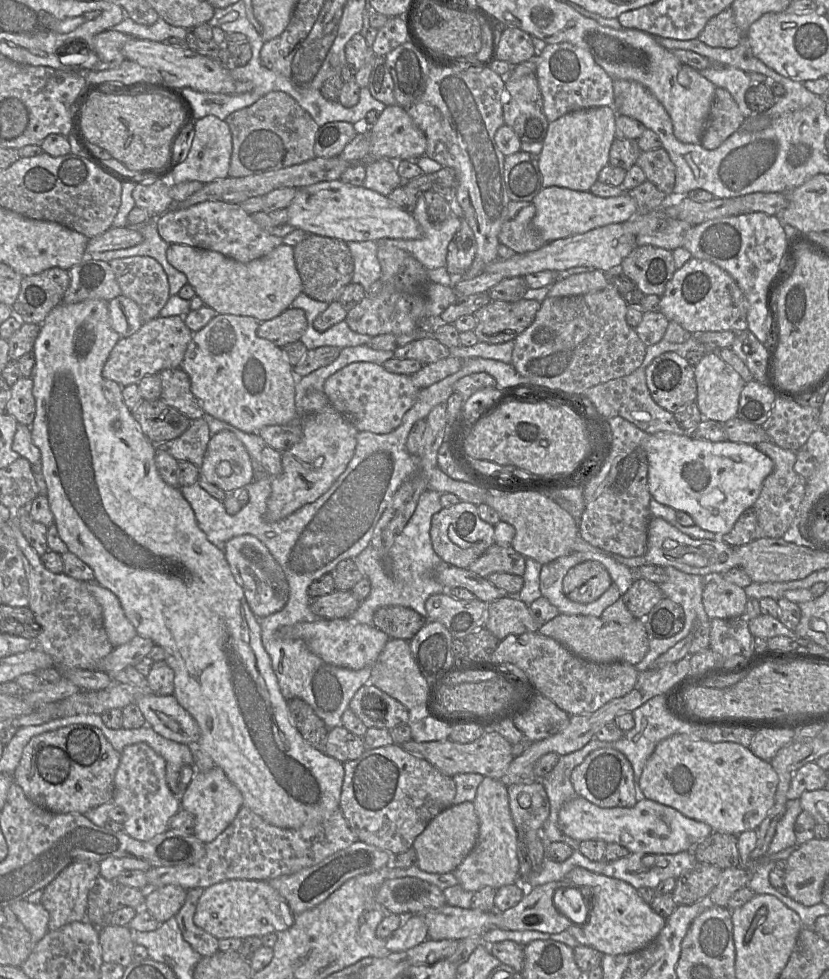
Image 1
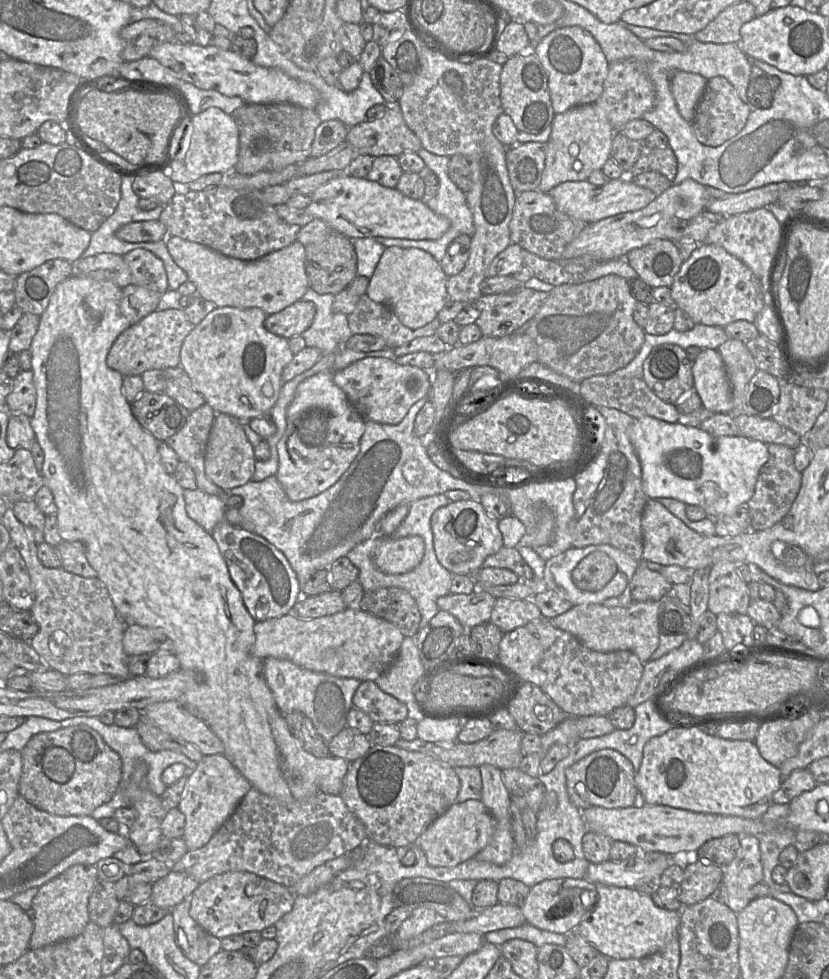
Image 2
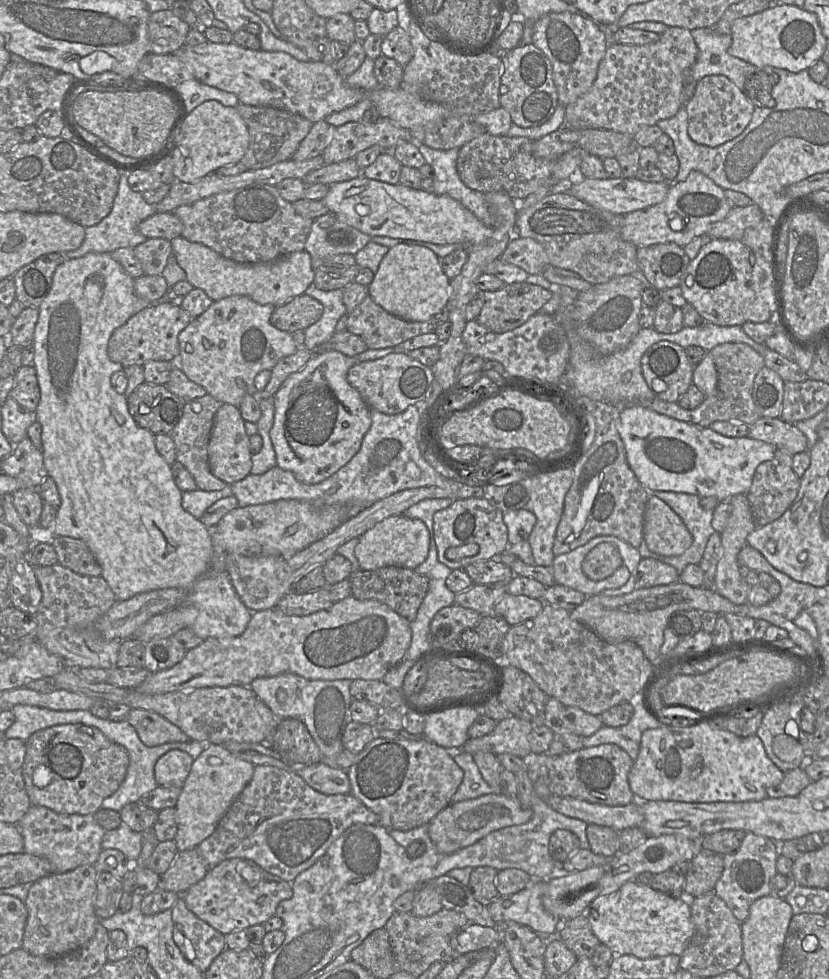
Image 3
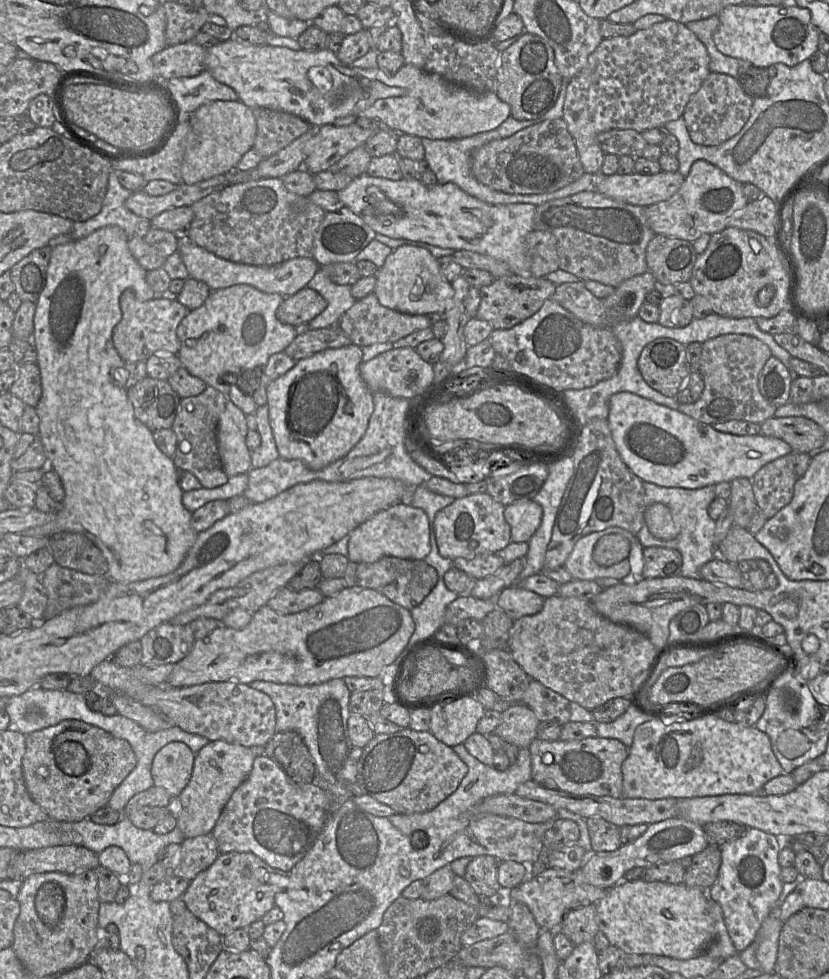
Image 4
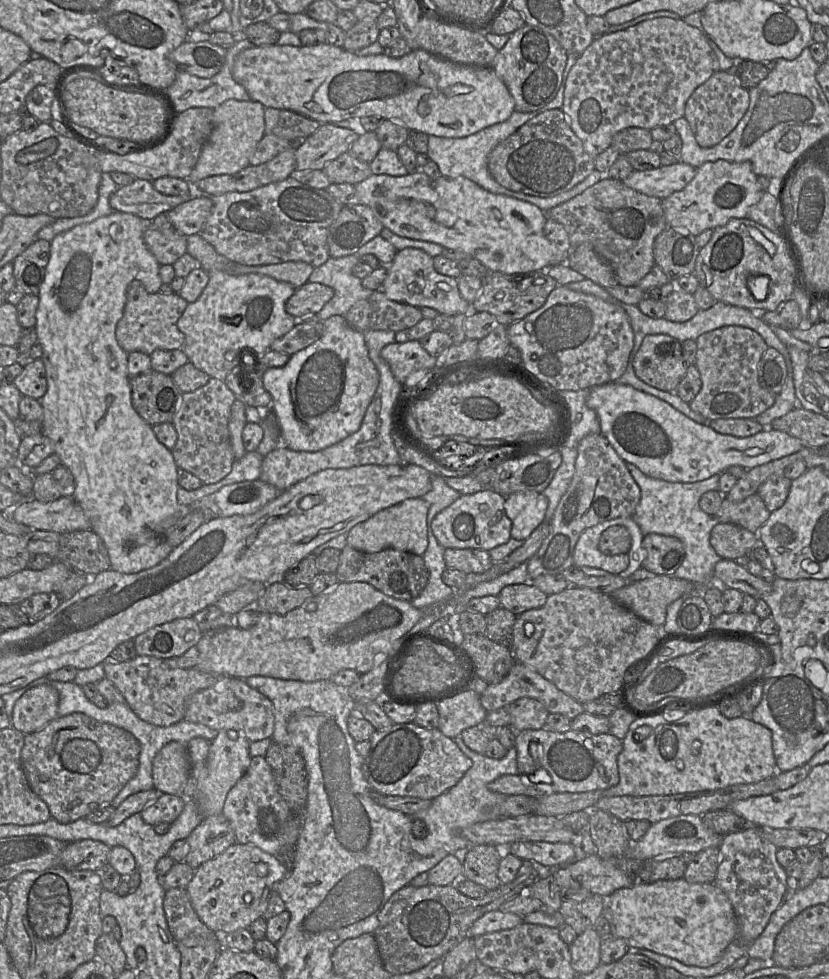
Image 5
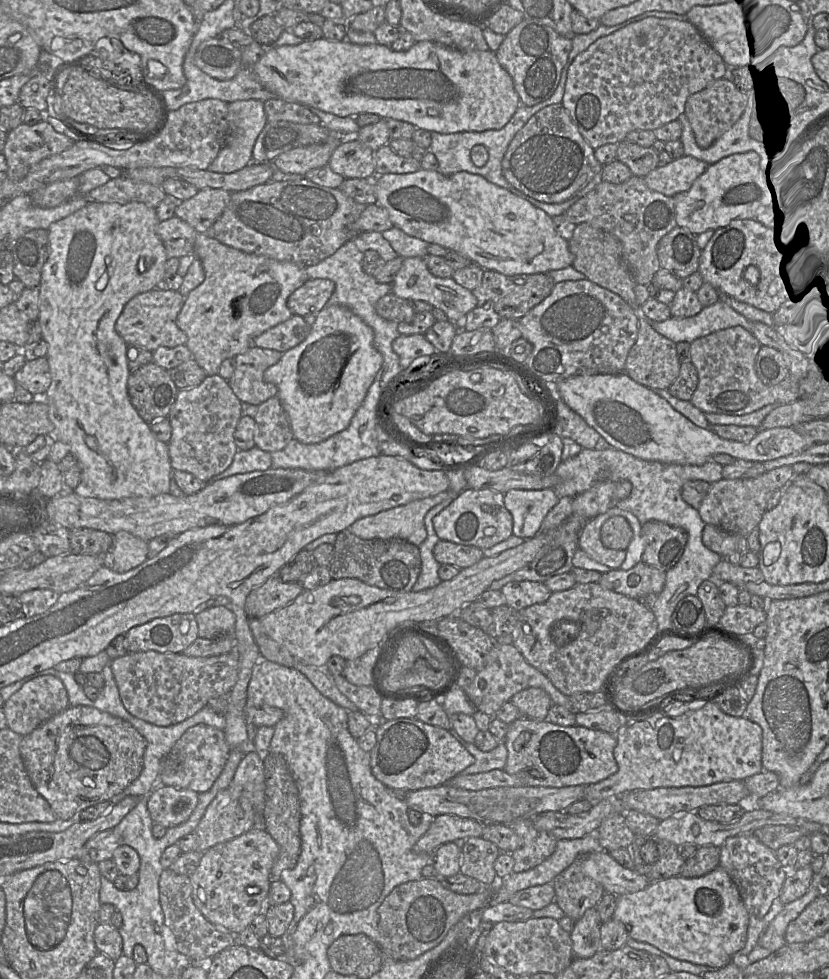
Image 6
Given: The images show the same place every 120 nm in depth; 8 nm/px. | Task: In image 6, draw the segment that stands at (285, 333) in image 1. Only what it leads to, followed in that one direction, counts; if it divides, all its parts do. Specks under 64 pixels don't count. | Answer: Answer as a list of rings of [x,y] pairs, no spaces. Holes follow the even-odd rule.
[[[307,279],[303,285],[290,294],[287,305],[293,315],[317,315],[335,290],[335,283],[330,279]]]

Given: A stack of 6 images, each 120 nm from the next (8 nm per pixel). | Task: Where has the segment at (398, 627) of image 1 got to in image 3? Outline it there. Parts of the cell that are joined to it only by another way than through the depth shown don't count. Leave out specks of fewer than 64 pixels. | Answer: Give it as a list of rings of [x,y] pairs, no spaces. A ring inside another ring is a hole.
[[[386,566],[376,570],[358,570],[349,577],[352,595],[360,600],[378,600],[410,623],[415,620],[429,588],[429,580],[415,569]]]

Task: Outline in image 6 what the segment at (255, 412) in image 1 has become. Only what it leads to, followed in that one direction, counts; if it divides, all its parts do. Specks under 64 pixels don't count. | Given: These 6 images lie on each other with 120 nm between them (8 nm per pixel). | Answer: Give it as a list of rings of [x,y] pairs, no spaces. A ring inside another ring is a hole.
[[[205,233],[197,234],[194,254],[202,262],[205,279],[185,297],[176,323],[187,335],[185,345],[192,352],[193,358],[205,370],[207,376],[211,376],[218,374],[219,367],[225,359],[243,353],[254,345],[255,337],[293,315],[287,300],[290,294],[307,280],[306,267],[289,261],[278,261],[262,255],[245,253]]]

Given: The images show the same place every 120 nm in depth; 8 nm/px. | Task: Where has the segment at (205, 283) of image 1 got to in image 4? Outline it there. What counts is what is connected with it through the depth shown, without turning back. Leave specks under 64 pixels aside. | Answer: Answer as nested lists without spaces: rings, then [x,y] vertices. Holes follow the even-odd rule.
[[[179,239],[178,252],[190,277],[207,283],[212,290],[227,288],[237,284],[248,284],[262,292],[278,293],[287,297],[306,287],[320,267],[314,258],[306,257],[297,257],[270,266],[236,263],[216,256],[189,239]]]

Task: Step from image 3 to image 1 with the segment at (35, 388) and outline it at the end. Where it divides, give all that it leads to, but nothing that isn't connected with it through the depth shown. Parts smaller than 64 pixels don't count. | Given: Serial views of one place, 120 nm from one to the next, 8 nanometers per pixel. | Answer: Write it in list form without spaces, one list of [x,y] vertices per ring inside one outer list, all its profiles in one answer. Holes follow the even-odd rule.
[[[20,377],[10,388],[6,413],[12,415],[20,424],[30,426],[35,415],[35,399],[32,394],[31,377]]]

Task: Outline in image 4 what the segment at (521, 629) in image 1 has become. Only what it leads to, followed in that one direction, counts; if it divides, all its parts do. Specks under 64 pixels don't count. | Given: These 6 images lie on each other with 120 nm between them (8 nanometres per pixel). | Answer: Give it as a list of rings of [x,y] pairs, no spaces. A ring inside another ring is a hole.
[[[510,586],[501,590],[494,600],[496,607],[515,621],[540,612],[545,598],[522,587]]]

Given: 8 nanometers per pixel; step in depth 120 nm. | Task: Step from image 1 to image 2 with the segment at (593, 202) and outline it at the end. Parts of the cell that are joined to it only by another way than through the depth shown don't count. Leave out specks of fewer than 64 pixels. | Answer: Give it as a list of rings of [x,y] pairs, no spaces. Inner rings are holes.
[[[620,179],[610,180],[603,186],[595,186],[588,180],[568,181],[551,189],[549,195],[561,212],[588,224],[618,214],[641,210],[657,197],[651,190],[640,187],[633,181]]]

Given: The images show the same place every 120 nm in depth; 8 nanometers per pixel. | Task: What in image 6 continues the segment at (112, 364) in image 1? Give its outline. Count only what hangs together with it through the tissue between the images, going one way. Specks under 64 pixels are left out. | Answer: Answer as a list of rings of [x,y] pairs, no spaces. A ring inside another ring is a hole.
[[[152,290],[139,293],[124,306],[116,320],[115,330],[130,346],[145,348],[151,352],[160,346],[175,347],[187,342],[187,335],[177,326],[176,319],[183,307],[185,297],[176,290]]]

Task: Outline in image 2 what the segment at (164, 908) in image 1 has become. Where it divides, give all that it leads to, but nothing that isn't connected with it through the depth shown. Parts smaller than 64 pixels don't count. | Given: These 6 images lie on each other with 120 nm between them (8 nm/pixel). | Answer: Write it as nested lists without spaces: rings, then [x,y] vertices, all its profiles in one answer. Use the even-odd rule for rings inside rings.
[[[170,871],[152,885],[150,901],[160,908],[171,909],[191,897],[199,883],[183,872]]]

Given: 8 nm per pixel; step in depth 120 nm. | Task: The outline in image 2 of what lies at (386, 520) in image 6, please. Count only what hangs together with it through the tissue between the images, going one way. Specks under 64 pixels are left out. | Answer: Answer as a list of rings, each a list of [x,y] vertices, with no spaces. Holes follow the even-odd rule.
[[[379,535],[373,562],[384,573],[403,574],[417,567],[424,553],[425,544],[421,536],[393,538]]]

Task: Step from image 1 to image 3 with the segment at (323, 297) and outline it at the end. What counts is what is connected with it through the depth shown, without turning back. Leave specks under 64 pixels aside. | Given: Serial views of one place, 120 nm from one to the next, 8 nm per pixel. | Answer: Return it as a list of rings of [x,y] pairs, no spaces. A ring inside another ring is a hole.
[[[352,254],[312,258],[313,284],[320,290],[344,289],[354,282],[360,267]]]

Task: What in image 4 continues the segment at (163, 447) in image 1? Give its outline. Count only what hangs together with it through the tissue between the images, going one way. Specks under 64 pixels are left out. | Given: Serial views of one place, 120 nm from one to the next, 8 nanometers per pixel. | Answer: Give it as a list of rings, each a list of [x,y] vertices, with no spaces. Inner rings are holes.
[[[207,385],[199,395],[181,398],[180,409],[171,427],[177,437],[176,450],[172,457],[175,467],[191,472],[204,488],[221,486],[229,479],[223,470],[217,440],[218,422],[227,401],[222,392]]]

